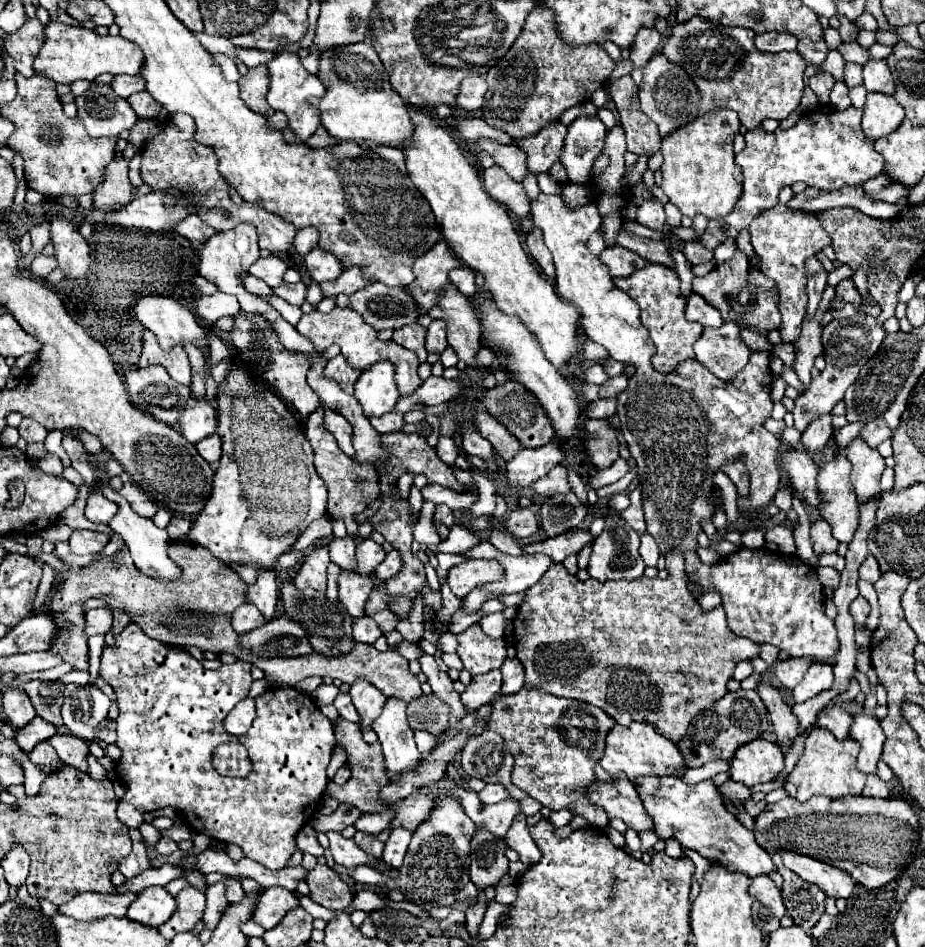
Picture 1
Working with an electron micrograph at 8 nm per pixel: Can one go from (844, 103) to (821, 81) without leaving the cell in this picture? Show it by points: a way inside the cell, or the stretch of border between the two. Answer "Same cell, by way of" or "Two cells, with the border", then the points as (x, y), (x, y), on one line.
Two cells, with the border (828, 106), (830, 93), (832, 92), (832, 89), (834, 88), (834, 85), (837, 82)

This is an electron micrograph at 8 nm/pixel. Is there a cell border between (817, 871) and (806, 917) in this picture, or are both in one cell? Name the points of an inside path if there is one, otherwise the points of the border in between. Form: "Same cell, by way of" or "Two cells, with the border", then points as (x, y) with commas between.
Two cells, with the border (779, 852), (784, 867), (791, 869), (804, 881), (818, 885), (826, 893), (827, 897)

